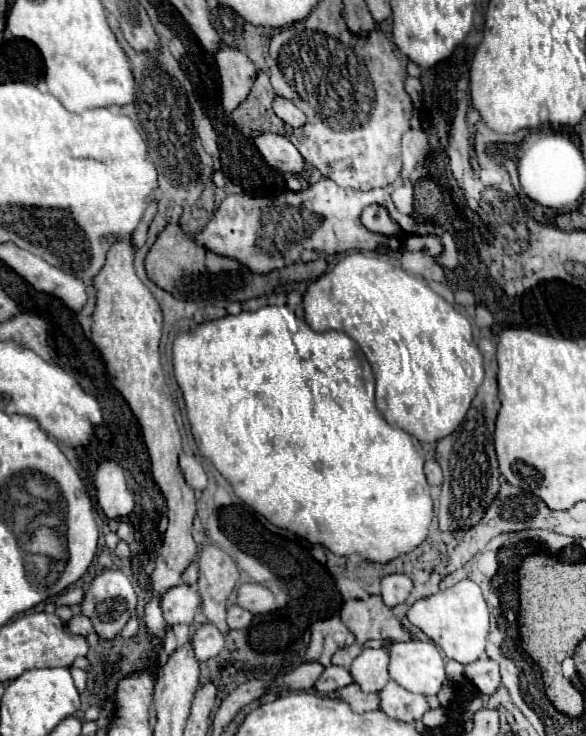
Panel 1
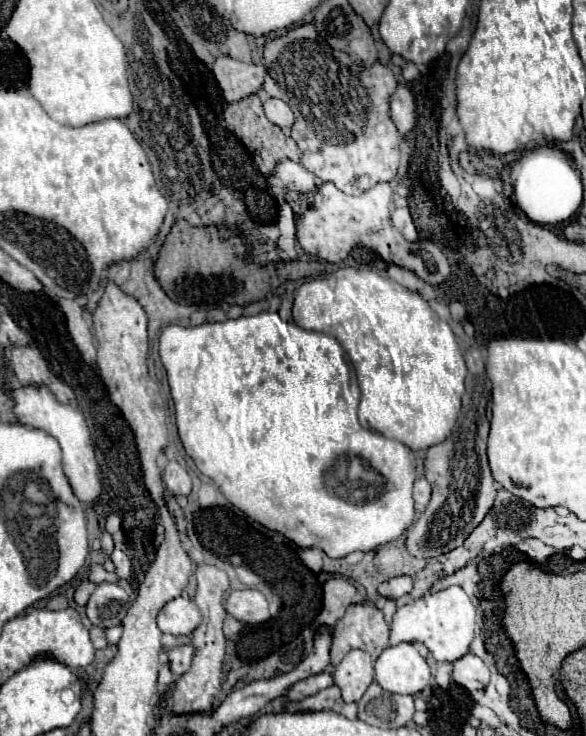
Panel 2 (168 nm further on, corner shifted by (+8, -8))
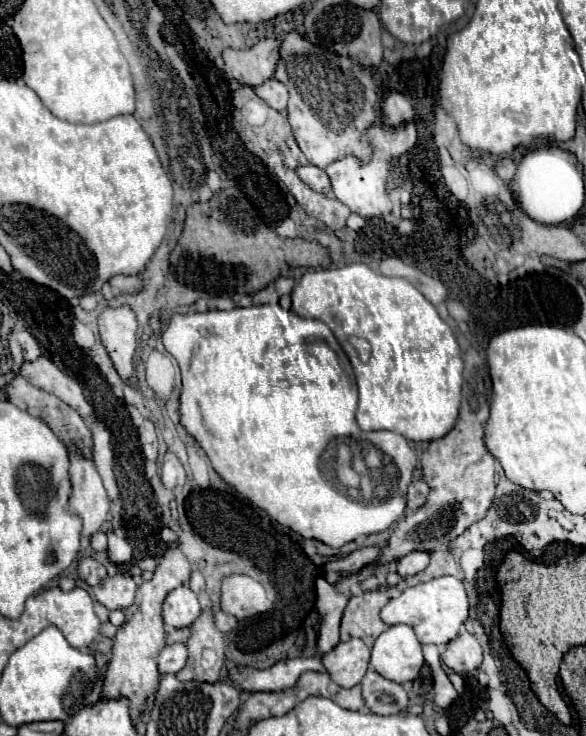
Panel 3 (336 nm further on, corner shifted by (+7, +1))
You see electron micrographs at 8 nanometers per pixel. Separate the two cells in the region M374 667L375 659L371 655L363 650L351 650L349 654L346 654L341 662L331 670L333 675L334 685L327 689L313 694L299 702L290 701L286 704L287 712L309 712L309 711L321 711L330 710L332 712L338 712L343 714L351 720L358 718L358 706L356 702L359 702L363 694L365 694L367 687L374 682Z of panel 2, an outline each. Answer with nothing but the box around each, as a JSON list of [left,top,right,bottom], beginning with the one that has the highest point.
[[331,650,375,702],[285,685,358,720]]

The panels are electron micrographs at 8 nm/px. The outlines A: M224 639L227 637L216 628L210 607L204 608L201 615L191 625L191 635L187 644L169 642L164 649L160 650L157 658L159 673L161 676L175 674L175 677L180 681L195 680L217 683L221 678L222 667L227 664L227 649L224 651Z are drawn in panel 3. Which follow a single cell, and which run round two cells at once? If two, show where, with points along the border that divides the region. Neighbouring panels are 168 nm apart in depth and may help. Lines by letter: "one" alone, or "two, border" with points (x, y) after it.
A: two, border (186, 644), (187, 657), (185, 664), (175, 674)

